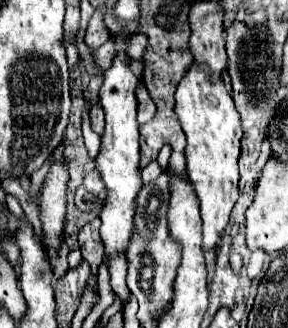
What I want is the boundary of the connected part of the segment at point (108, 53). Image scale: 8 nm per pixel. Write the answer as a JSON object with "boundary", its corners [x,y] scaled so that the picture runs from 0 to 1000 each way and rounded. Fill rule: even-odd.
{"boundary":[[[365,128],[330,152],[330,195],[358,213],[392,183],[392,128]]]}

